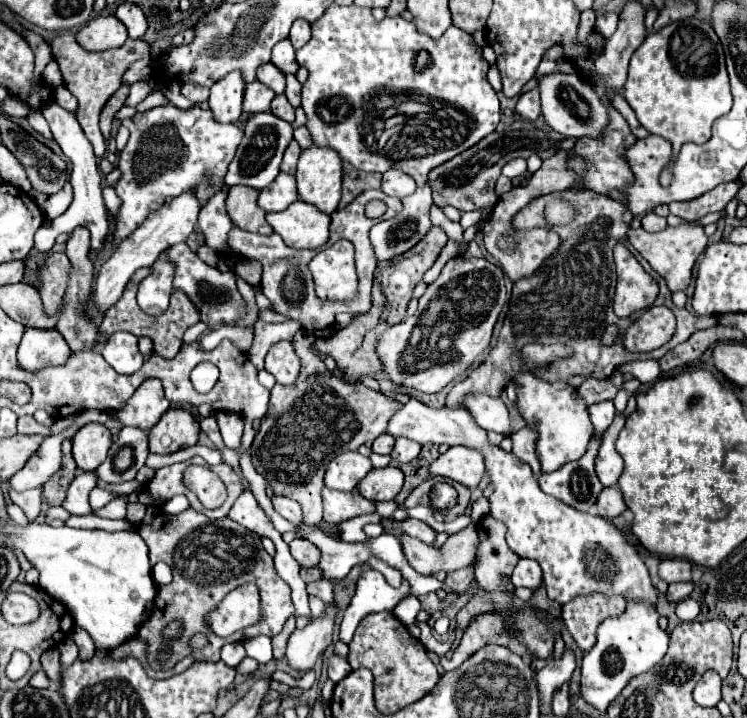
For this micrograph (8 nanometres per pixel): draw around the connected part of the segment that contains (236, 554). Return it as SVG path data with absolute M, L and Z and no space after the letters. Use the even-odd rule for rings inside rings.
M187 508L185 512L177 516L169 516L159 512L151 524L141 524L139 534L149 546L149 558L151 564L167 562L173 570L173 582L167 586L161 586L155 598L155 606L151 612L151 618L141 626L139 638L147 644L147 662L154 670L172 669L177 660L183 660L185 656L193 656L195 660L205 662L219 662L219 652L223 644L237 642L237 634L231 638L221 638L215 632L209 634L209 646L199 650L189 650L189 638L195 632L209 632L207 626L207 614L217 608L217 604L229 594L233 588L255 582L259 588L259 594L263 598L263 612L265 618L253 626L241 632L241 638L253 638L257 634L265 634L269 638L277 636L289 616L295 614L289 586L285 580L277 576L277 570L273 568L273 558L265 552L261 538L253 532L249 532L245 526L233 522L231 518L219 518L209 520L205 514L195 512L193 508ZM169 622L181 622L181 636L177 638L165 638L161 632L167 628ZM165 646L169 646L171 657L164 663L158 661L158 654Z

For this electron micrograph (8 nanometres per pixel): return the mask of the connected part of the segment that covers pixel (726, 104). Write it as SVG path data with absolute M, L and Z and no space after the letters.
M677 20L659 32L647 34L645 42L635 50L629 64L629 78L623 96L635 110L637 120L649 134L667 138L673 144L673 156L683 144L703 144L711 138L715 118L731 110L729 76L721 42L707 22L699 20L699 56L695 60L693 30L689 20Z

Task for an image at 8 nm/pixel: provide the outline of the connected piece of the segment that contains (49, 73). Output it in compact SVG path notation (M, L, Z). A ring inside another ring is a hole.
M51 60L43 72L43 80L49 88L57 88L57 84L63 84L63 76L61 76L61 70L57 68L57 62Z

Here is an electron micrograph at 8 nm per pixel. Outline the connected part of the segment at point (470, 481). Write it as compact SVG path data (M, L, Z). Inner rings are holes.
M465 446L449 448L429 466L429 474L461 482L467 488L477 488L483 478L483 472L483 456L477 450Z

